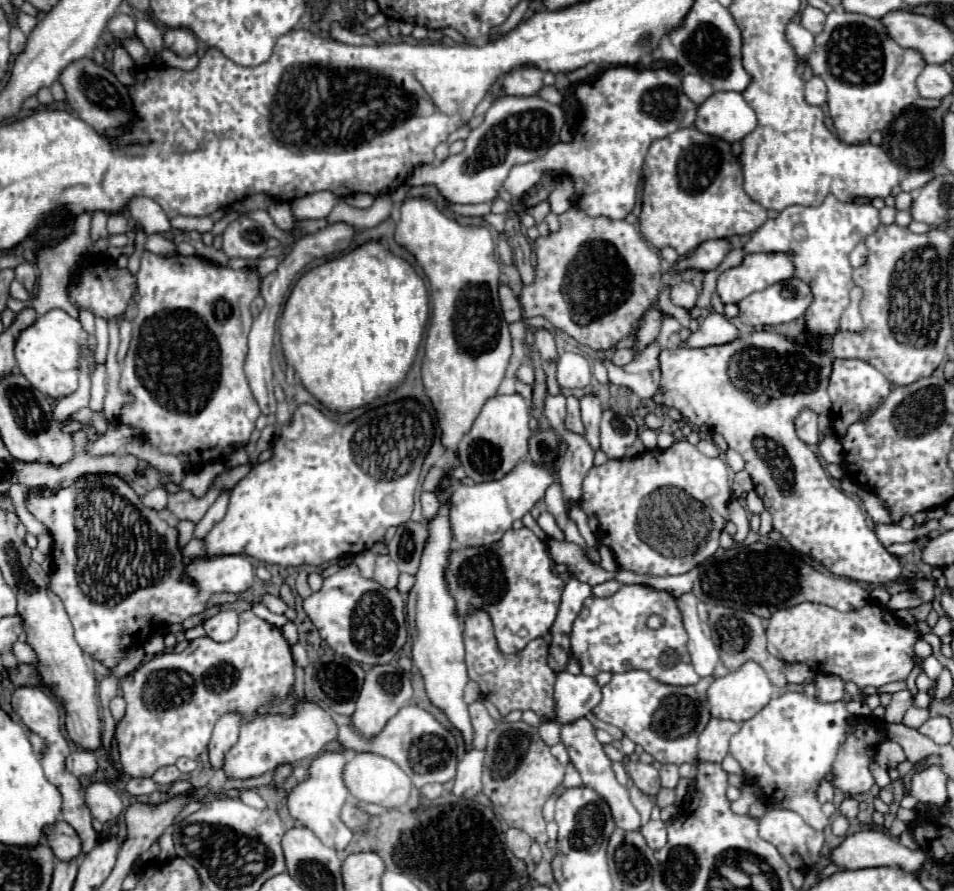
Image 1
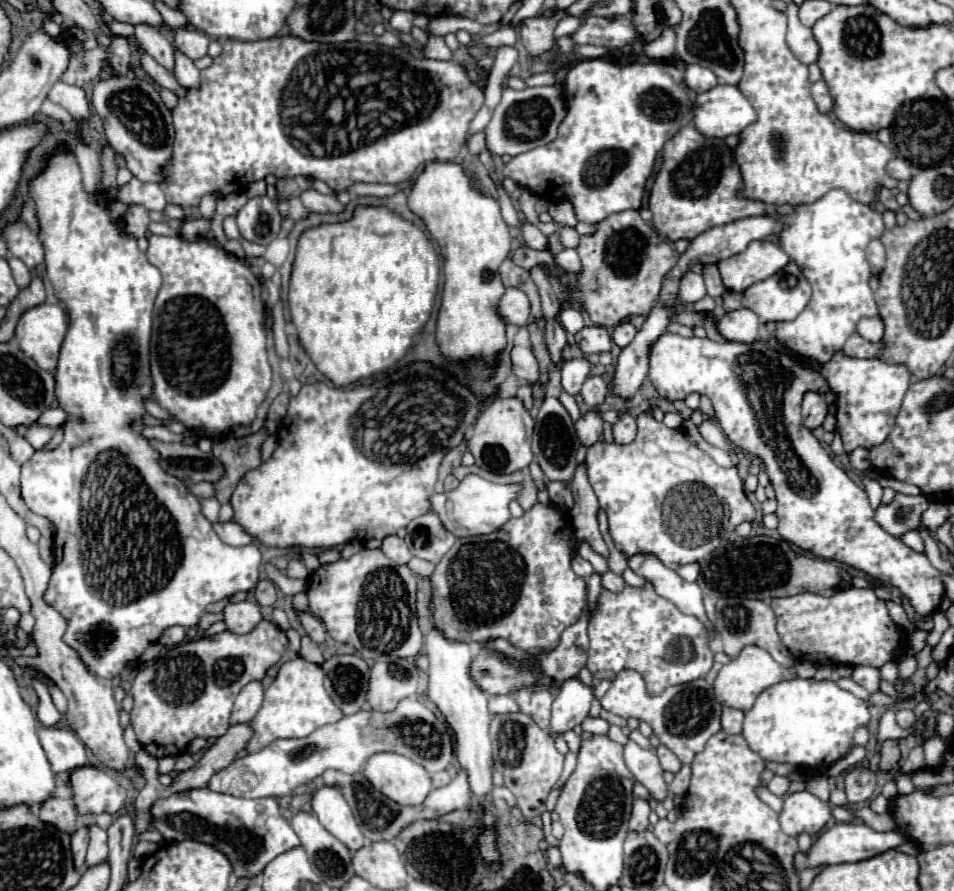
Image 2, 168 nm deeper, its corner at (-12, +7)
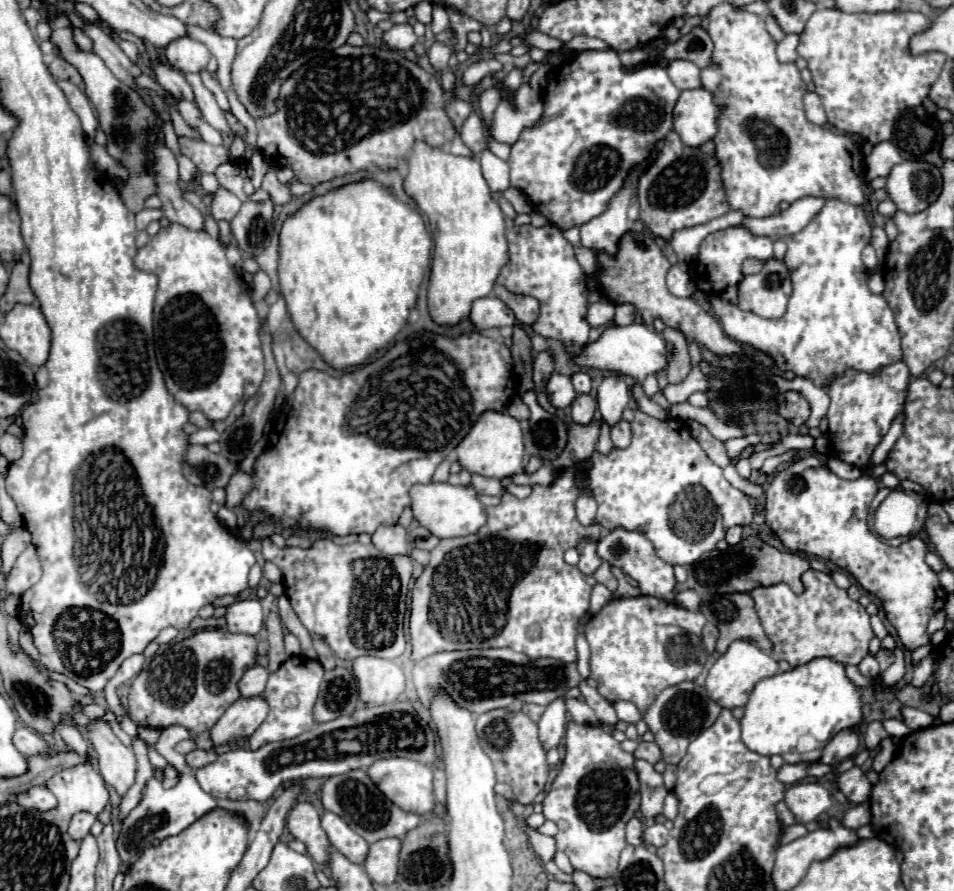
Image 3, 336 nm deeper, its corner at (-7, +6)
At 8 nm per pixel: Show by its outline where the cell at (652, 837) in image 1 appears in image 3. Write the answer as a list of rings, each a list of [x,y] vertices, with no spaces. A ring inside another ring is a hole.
[[[654,823],[644,829],[644,841],[652,847],[662,847],[668,841],[668,829],[662,823]]]

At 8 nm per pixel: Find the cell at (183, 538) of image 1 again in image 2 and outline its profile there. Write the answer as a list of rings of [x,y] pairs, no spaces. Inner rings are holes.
[[[207,498],[207,500],[203,500],[203,502],[201,502],[201,506],[203,506],[203,514],[205,514],[211,522],[217,522],[221,504],[219,504],[215,498]]]

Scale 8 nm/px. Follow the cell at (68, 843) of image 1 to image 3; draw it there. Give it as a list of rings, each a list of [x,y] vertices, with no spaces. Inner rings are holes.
[[[32,787],[32,791],[16,795],[16,803],[26,809],[38,809],[38,811],[50,811],[58,807],[58,801],[48,787]]]

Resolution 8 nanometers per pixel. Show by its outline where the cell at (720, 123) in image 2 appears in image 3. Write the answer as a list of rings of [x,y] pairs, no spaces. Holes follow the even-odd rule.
[[[704,87],[682,91],[674,107],[674,129],[684,139],[684,145],[700,147],[718,133],[718,119],[724,109],[726,105],[720,107]]]

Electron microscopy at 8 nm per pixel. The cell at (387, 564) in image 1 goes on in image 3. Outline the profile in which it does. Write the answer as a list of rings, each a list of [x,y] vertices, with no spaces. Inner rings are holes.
[[[392,525],[392,527],[380,527],[372,535],[372,543],[384,551],[386,555],[408,555],[408,539],[406,539],[406,529],[402,525]]]

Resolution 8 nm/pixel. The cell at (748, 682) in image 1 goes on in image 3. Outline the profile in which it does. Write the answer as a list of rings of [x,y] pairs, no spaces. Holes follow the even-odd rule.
[[[736,641],[712,665],[712,669],[708,671],[704,687],[710,695],[710,699],[720,703],[720,707],[734,709],[734,707],[746,705],[746,701],[748,701],[748,697],[750,697],[750,693],[758,681],[762,681],[764,677],[772,677],[776,673],[778,673],[778,661],[776,659],[772,659],[768,653],[764,653],[760,647],[756,647],[750,641]]]

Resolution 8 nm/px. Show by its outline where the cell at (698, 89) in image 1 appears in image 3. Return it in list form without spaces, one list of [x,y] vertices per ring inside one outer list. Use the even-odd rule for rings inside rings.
[[[670,61],[670,65],[666,67],[670,79],[674,81],[674,85],[678,89],[696,89],[702,87],[702,79],[700,79],[700,67],[696,67],[692,61]]]

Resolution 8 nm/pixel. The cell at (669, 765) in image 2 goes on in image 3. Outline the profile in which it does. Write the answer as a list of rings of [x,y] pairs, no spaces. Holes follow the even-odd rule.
[[[640,741],[638,747],[636,747],[636,751],[634,751],[634,755],[638,759],[646,759],[652,765],[658,763],[658,761],[662,761],[662,753],[660,753],[660,747],[656,743],[644,743],[644,741]]]

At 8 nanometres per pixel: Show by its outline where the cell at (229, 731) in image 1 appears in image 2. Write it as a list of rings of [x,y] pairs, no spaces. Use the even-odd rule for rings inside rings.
[[[249,682],[235,698],[235,706],[231,712],[231,724],[249,722],[259,712],[261,702],[263,702],[263,684]]]

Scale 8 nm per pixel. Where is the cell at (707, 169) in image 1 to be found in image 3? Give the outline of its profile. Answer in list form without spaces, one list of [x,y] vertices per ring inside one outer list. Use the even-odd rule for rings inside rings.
[[[670,131],[664,139],[664,147],[658,159],[650,169],[640,177],[638,201],[640,201],[640,219],[644,225],[664,241],[670,241],[672,235],[680,229],[696,227],[708,223],[716,217],[722,217],[730,211],[724,183],[720,179],[722,167],[716,155],[702,153],[700,147],[688,147],[682,143],[676,131]]]

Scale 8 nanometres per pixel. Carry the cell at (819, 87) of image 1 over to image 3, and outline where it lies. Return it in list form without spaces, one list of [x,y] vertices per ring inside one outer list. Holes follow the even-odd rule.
[[[808,91],[804,95],[804,111],[806,111],[806,117],[816,123],[816,125],[826,125],[826,115],[824,115],[824,107],[822,107],[822,99],[814,93],[814,91]]]

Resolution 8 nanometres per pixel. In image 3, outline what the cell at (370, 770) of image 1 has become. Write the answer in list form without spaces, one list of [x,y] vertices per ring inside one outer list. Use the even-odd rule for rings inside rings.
[[[390,757],[390,759],[378,759],[368,767],[368,777],[376,783],[376,787],[400,809],[412,811],[418,815],[426,815],[434,807],[434,791],[432,791],[432,769],[424,763],[416,763],[412,759],[400,759],[400,757]]]

